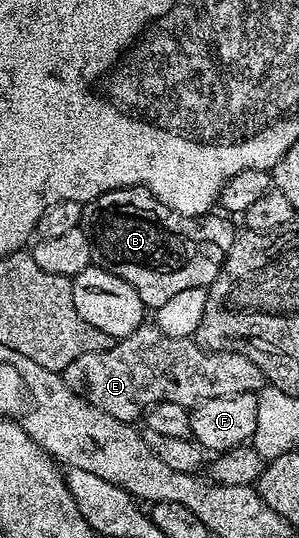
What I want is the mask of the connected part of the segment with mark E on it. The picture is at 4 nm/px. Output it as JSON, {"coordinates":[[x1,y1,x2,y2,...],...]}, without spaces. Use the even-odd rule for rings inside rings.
{"coordinates":[[144,323,135,333,118,338,111,344,109,351,97,351,93,355,81,355,81,359,73,359,73,363,69,363,69,367,61,371,61,376,63,382,77,396,84,397,93,407,105,411,105,415,113,415,113,419,128,423,138,422,138,417,140,420,157,403,177,403,194,407,209,399,221,399,242,393,258,394,265,385,265,370,260,362,240,353,208,353,194,339,170,337,162,333,154,323]]}

